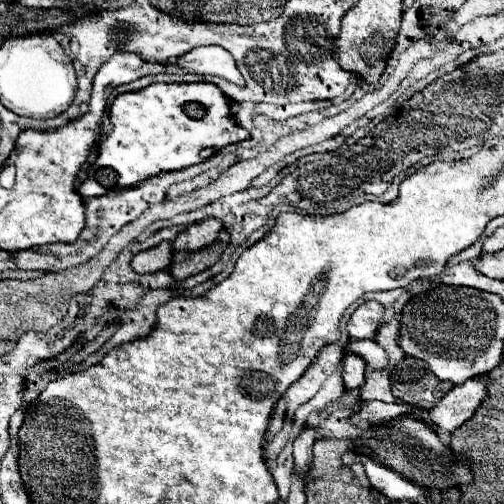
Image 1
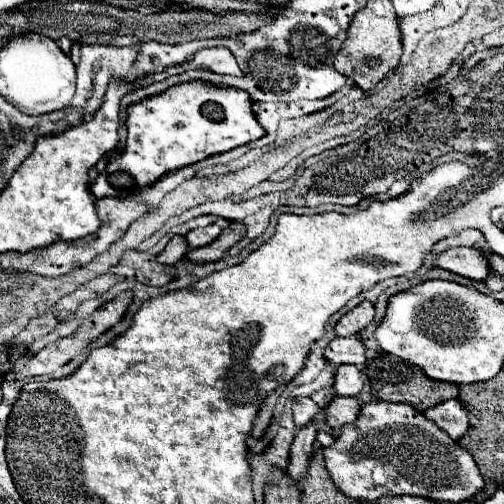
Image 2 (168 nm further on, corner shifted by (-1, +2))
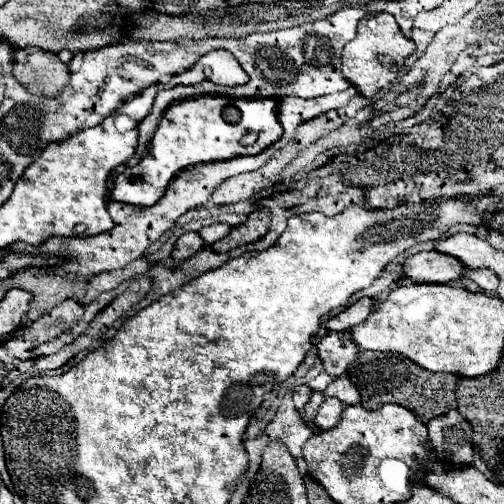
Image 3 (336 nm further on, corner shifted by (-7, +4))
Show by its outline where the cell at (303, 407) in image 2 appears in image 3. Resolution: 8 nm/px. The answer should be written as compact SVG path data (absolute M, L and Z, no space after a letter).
M298 386L298 388L294 390L294 406L296 406L298 410L304 410L304 406L306 406L308 400L310 400L310 394L312 394L312 390L310 390L308 386Z

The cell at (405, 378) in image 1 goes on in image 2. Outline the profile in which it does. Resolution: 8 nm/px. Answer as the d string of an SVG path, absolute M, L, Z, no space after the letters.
M380 354L374 360L368 360L366 374L368 374L368 382L370 382L370 392L374 398L384 400L384 402L410 404L418 412L424 412L432 406L438 406L438 404L458 396L458 386L454 386L450 382L438 382L438 380L426 378L426 374L422 374L422 370L418 370L416 366L410 366L408 362L402 362L400 358L394 358L390 354Z

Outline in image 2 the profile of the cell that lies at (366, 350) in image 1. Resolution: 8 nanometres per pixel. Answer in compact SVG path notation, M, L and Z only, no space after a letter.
M350 336L350 338L334 338L324 348L322 354L332 366L354 364L358 368L364 368L364 364L366 364L364 352L366 352L366 348L362 346L362 342L356 336Z

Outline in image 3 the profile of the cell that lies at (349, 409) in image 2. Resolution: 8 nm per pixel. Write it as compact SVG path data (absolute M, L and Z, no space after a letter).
M326 398L324 404L320 406L318 414L316 414L316 426L320 430L330 430L334 428L338 422L340 422L340 416L344 412L344 404L340 404L340 400L334 400L334 398Z

